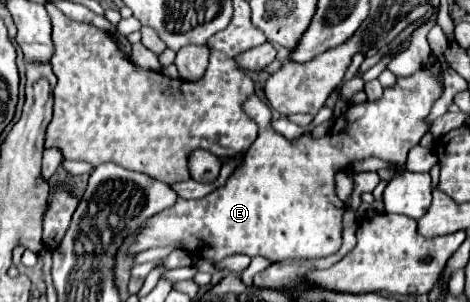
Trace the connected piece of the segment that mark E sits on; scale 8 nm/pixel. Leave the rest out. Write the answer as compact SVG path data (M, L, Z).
M421 68L411 76L405 78L399 76L393 86L383 88L383 96L379 100L351 104L349 112L345 116L339 116L335 126L325 136L313 138L311 132L303 132L295 140L287 140L285 136L269 128L271 110L263 100L259 100L253 94L243 104L243 108L259 124L259 136L247 150L243 164L227 178L227 182L221 188L213 190L211 194L197 200L179 198L169 210L163 210L161 214L149 218L149 222L145 222L145 226L137 234L135 242L129 246L127 254L137 256L139 252L157 246L179 246L181 250L187 250L197 258L207 258L215 264L233 254L245 254L249 258L263 256L271 262L281 262L287 258L323 258L335 254L341 248L341 232L343 232L341 220L345 212L345 204L335 192L337 172L345 170L351 162L371 156L389 162L389 168L393 172L401 170L405 166L411 146L417 146L421 138L429 132L431 124L427 122L427 116L431 112L433 102L441 94L443 94L441 76L433 74L427 68Z

